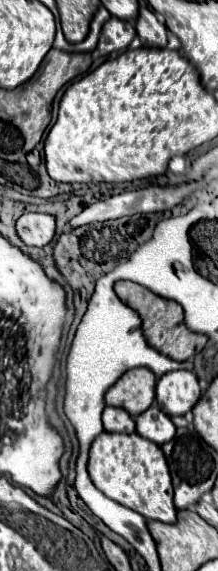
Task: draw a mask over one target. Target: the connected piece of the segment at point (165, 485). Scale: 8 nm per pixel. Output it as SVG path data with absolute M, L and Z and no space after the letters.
M100 433L88 453L88 475L92 483L110 499L124 507L130 507L144 515L146 519L174 523L174 489L170 481L170 469L162 455L160 445L140 437L138 433Z

